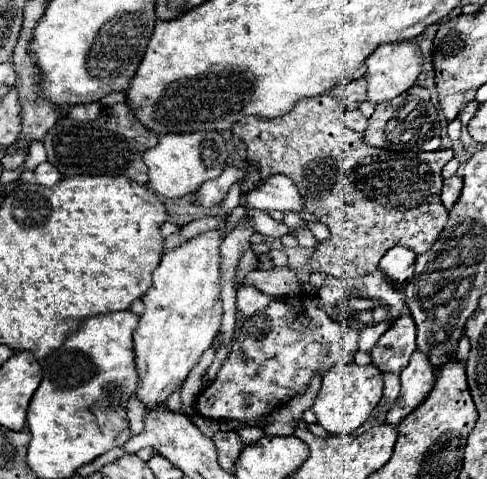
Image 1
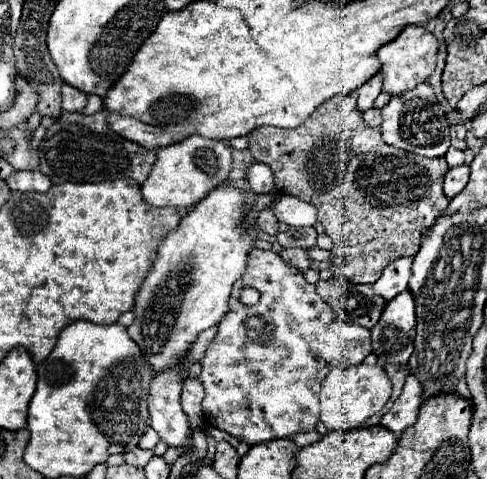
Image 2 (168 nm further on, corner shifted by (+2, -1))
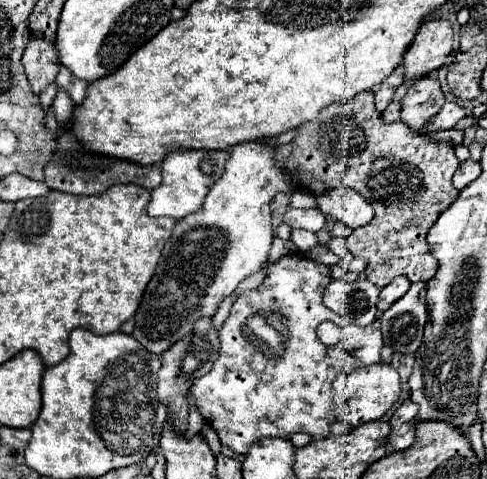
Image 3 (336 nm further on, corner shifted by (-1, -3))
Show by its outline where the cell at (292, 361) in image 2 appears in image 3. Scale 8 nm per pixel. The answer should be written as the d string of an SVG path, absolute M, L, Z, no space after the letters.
M289 253L279 261L271 263L263 283L243 293L231 307L231 313L219 329L219 359L213 369L199 377L193 387L193 399L197 411L211 425L221 443L235 453L247 453L251 443L261 437L289 437L293 433L309 433L313 439L329 437L331 423L335 421L333 411L333 381L337 375L347 375L359 367L375 365L381 361L381 323L375 319L367 327L349 327L337 345L323 345L317 337L317 325L325 319L335 321L335 313L321 301L325 287L333 281L327 265L305 259L303 253Z

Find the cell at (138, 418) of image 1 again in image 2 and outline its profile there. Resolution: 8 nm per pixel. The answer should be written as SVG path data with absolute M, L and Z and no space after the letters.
M148 425L148 429L144 431L144 435L140 437L140 443L138 443L138 447L142 447L142 449L154 449L156 447L156 443L160 441L160 437L158 437L158 433Z

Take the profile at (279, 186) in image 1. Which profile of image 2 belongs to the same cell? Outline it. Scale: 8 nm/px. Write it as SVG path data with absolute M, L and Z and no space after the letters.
M278 195L272 205L272 211L278 221L284 221L292 227L306 227L316 223L316 207L292 195Z

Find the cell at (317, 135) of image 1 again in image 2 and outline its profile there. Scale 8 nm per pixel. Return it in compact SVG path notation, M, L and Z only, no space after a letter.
M356 93L336 95L324 101L304 125L292 131L260 127L254 129L248 139L254 159L272 167L274 187L278 193L300 197L302 201L318 207L318 221L334 241L330 251L332 263L350 283L372 285L392 259L416 255L420 251L424 233L448 207L448 199L442 191L442 181L448 171L444 157L420 157L386 145L380 129L370 129L362 123L362 113L356 109Z

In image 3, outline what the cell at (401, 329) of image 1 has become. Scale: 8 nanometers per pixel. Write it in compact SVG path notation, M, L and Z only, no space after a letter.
M413 283L409 291L381 315L385 345L401 353L415 353L419 349L427 323L425 293L425 283Z

